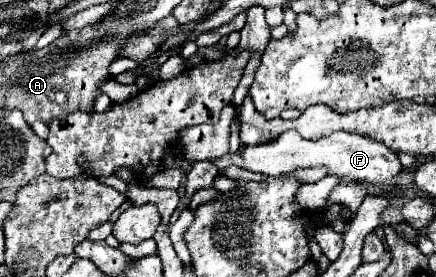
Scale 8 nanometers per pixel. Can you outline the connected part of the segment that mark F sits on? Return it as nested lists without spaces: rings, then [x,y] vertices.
[[[286,131],[278,135],[274,143],[260,143],[254,147],[244,147],[242,151],[226,153],[224,157],[214,159],[212,163],[218,167],[218,173],[224,173],[226,167],[230,165],[238,165],[242,169],[264,173],[264,175],[280,175],[280,173],[294,171],[296,167],[326,165],[330,169],[330,175],[340,175],[346,181],[360,181],[360,183],[370,183],[370,185],[388,183],[402,171],[398,155],[390,151],[390,147],[366,135],[356,135],[356,133],[346,133],[346,131],[334,131],[330,137],[320,137],[316,141],[304,139],[298,131]]]

